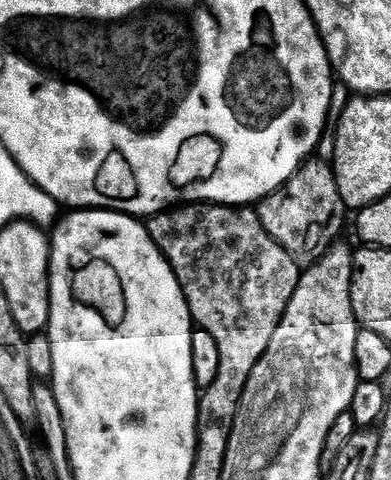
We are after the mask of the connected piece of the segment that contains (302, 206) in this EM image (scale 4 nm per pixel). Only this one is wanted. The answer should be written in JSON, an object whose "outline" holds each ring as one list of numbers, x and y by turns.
{"outline":[[310,160,299,165,298,171,282,189,263,198,256,206,258,221,265,230,272,230,278,236,278,243,285,250,300,248,308,228,316,228,316,224,322,225,322,220,333,223,335,213,340,210,338,186,334,183,333,169,327,163,325,166,322,162,314,161]]}

